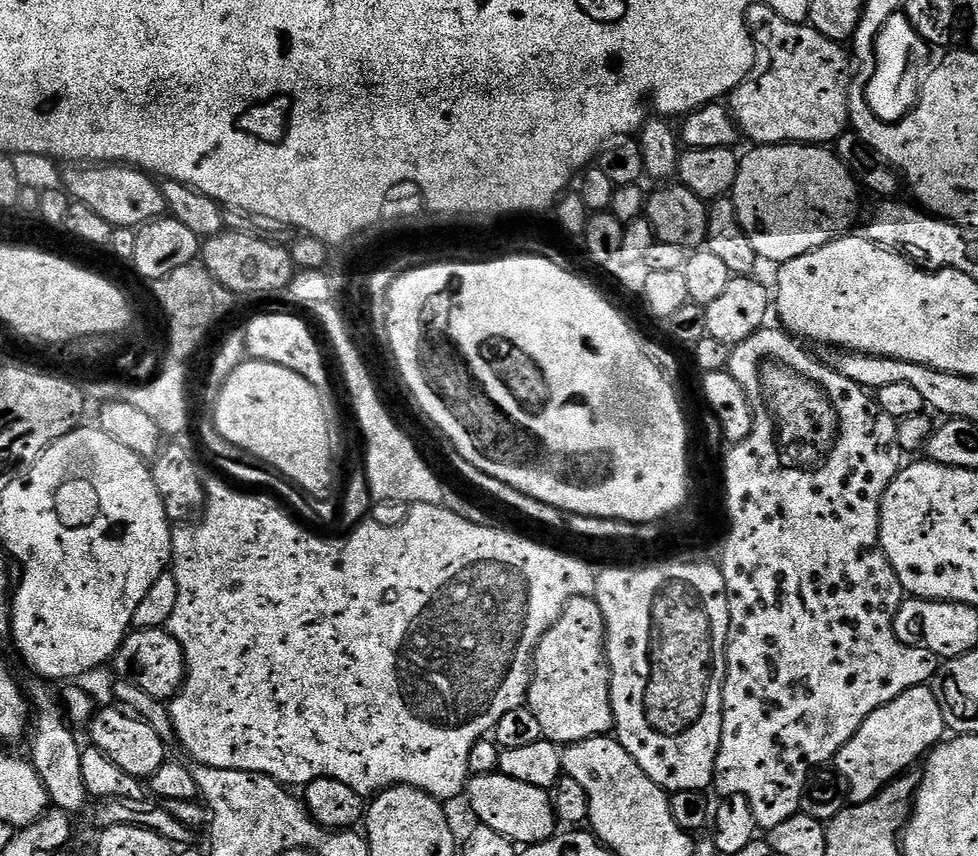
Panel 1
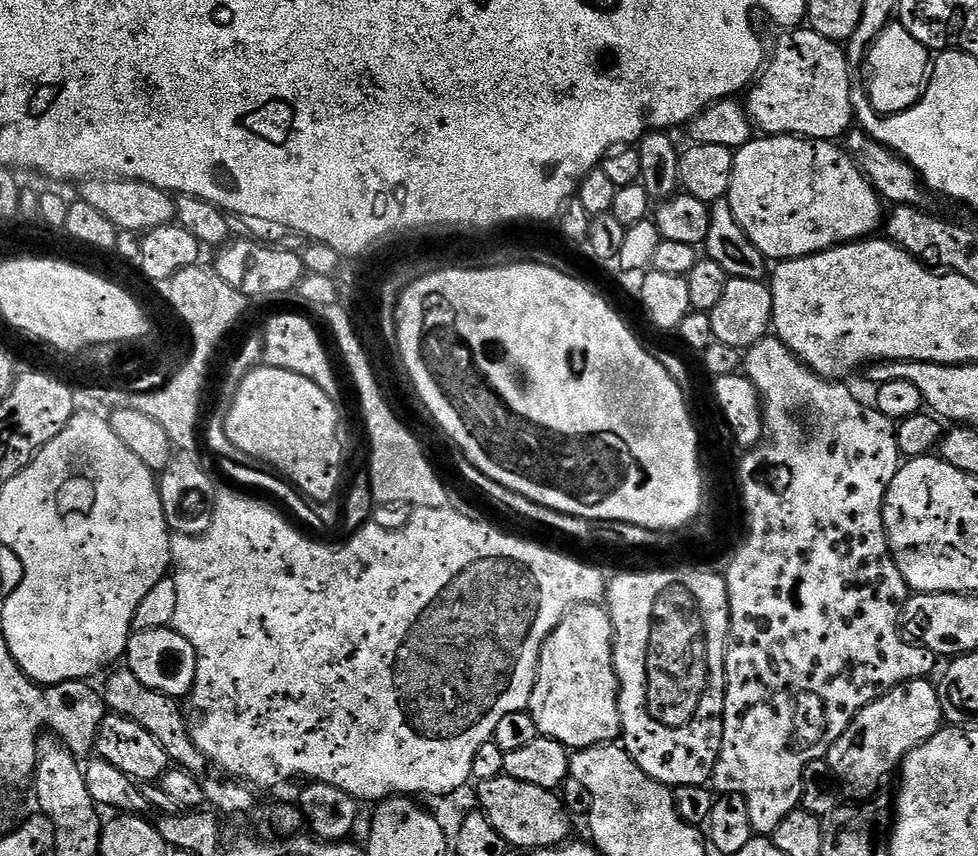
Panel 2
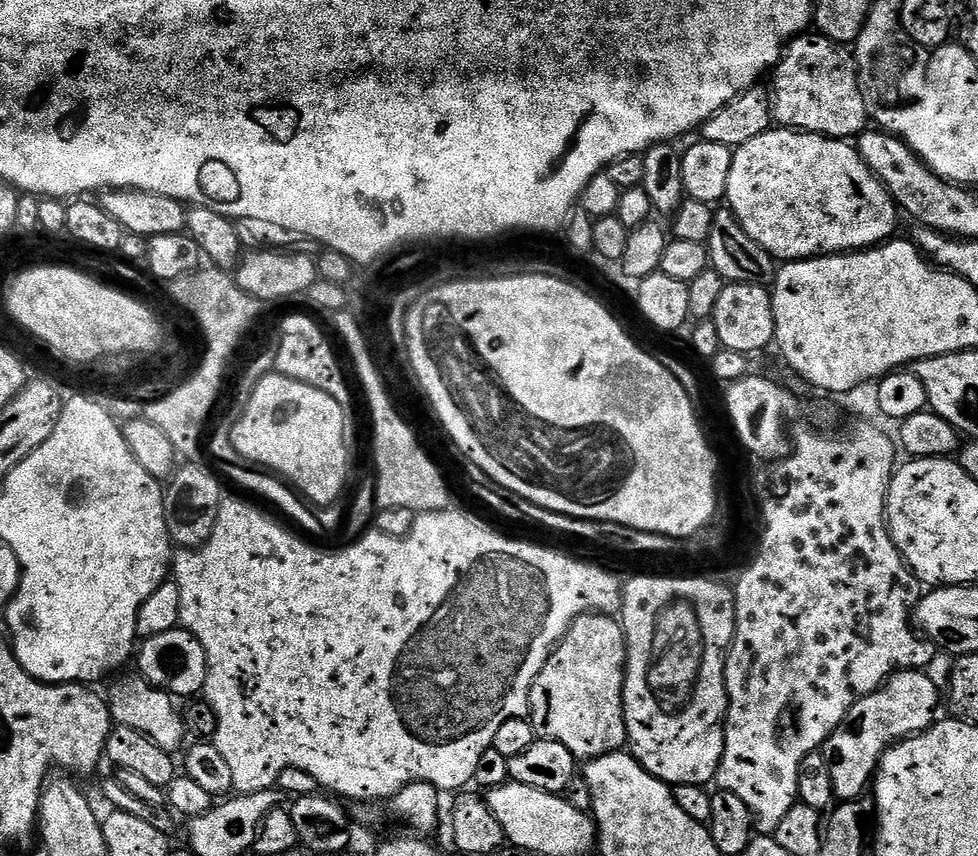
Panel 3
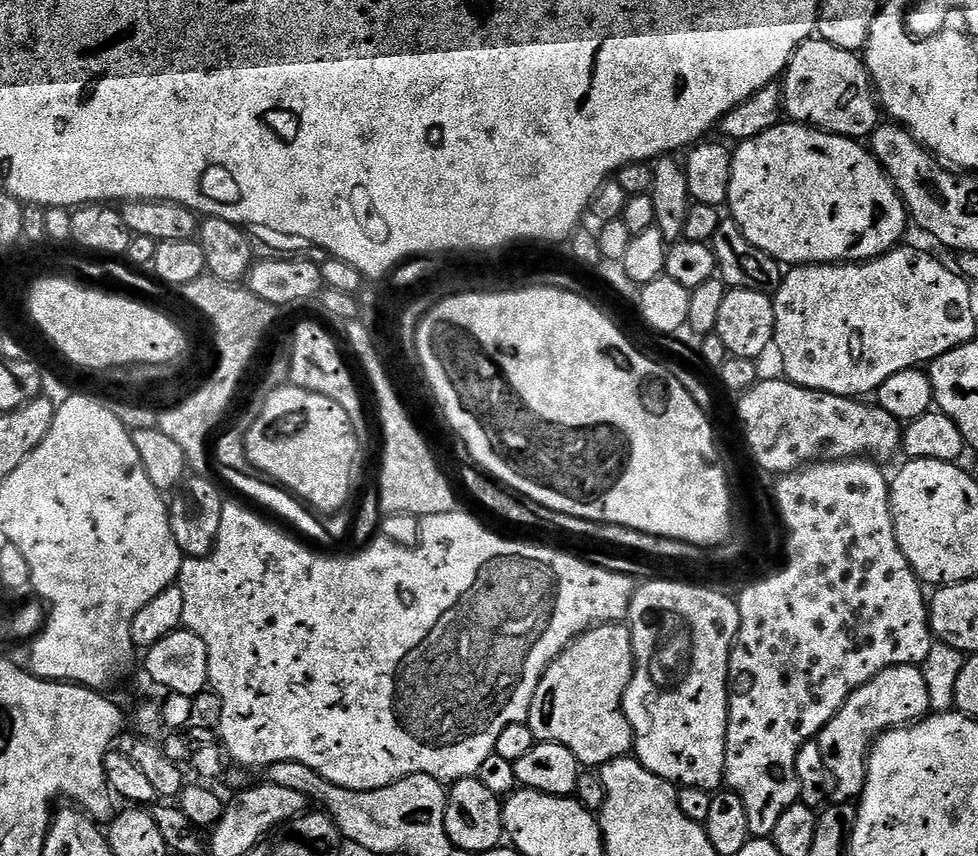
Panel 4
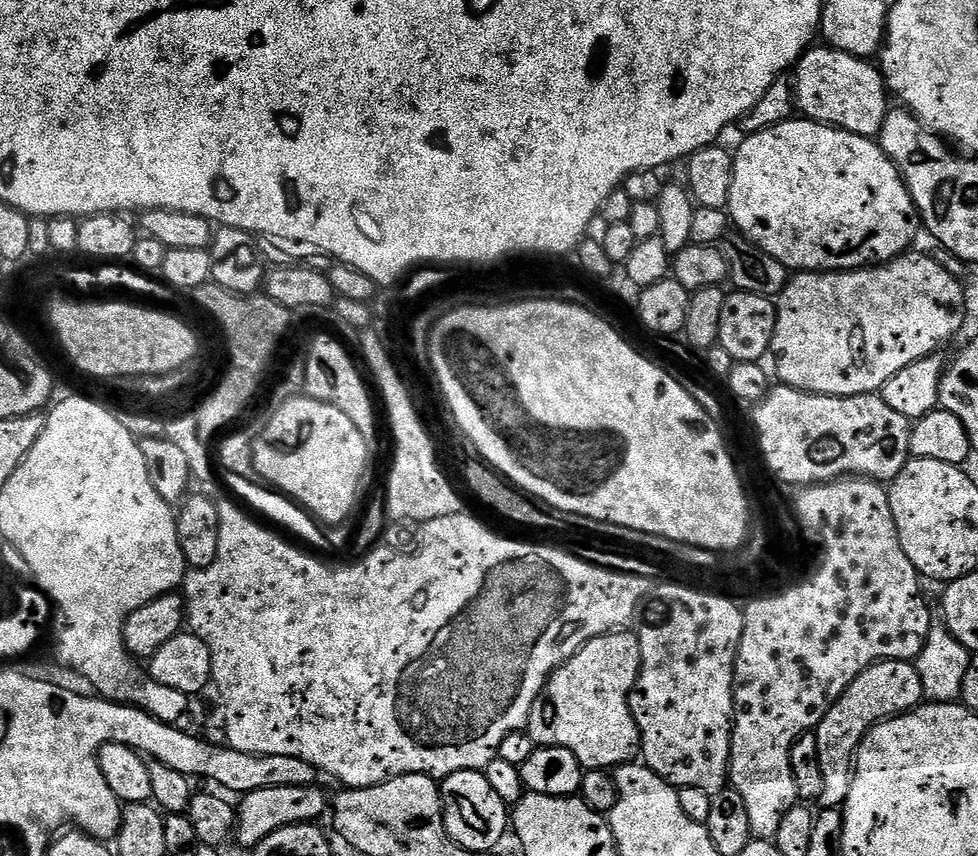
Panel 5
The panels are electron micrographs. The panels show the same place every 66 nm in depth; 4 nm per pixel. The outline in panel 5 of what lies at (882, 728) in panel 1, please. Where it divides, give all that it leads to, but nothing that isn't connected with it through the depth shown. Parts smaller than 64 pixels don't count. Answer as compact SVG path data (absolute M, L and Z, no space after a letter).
M879 660L872 664L834 702L834 706L814 729L818 738L818 762L822 766L821 809L840 808L850 794L856 752L871 728L882 720L891 720L925 703L922 678L918 678L915 663L910 660Z

